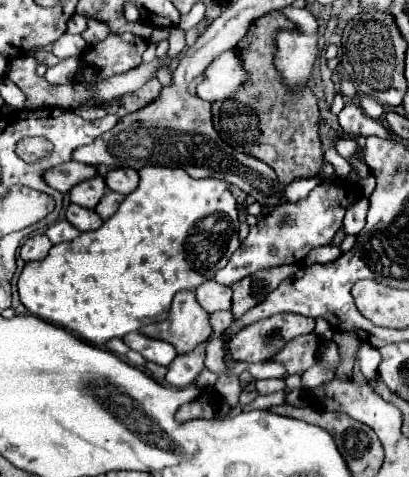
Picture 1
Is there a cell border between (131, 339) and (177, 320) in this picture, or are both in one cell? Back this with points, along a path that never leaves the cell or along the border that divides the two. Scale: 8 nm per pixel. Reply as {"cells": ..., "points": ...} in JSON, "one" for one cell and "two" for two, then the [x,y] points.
{"cells":"two","points":[[139,331],[150,338],[172,344],[177,355]]}

